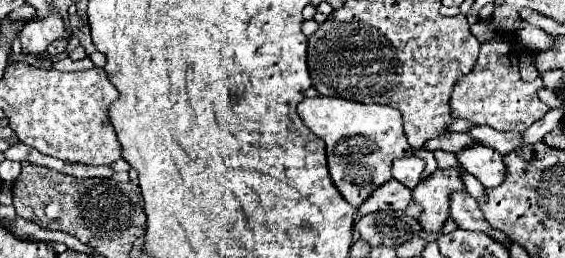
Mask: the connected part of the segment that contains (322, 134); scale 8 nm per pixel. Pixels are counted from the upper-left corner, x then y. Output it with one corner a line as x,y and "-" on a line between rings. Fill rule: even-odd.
317,96
305,98
297,106
297,114
303,124
327,144
327,162
333,184
355,208
359,208
383,182
391,180
391,164
395,158
413,154
403,132
401,114
391,106

